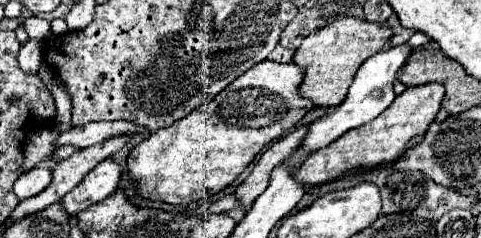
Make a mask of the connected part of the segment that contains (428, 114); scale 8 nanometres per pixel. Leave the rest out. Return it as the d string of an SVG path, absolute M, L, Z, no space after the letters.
M438 83L408 87L374 121L366 123L364 127L346 131L344 135L340 135L340 139L332 141L328 147L320 151L312 151L298 167L292 169L292 175L302 185L320 185L338 179L350 169L374 167L378 163L388 163L398 159L400 155L404 155L406 149L414 147L420 141L420 137L426 133L428 125L434 121L440 109L442 97L444 97L444 87Z

